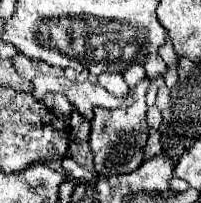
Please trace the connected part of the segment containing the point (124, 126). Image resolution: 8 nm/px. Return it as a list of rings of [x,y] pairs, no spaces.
[[[145,78],[133,88],[133,102],[117,108],[117,110],[103,110],[95,108],[95,118],[91,120],[91,152],[95,156],[95,170],[103,176],[109,174],[129,174],[135,172],[143,164],[143,150],[149,138],[149,124],[145,122],[147,106],[145,106],[145,94],[149,90],[151,80]]]

